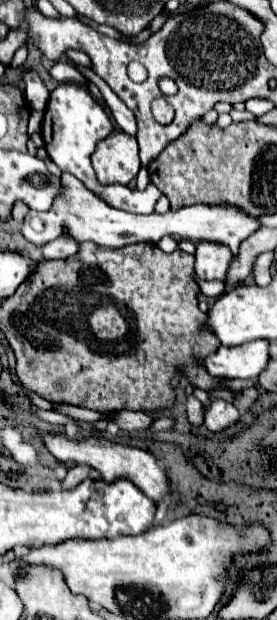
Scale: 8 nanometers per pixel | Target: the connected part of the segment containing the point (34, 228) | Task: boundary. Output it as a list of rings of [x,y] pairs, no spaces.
[[[61,174],[61,192],[55,196],[55,202],[51,210],[47,212],[27,212],[21,234],[37,244],[43,246],[55,238],[59,238],[66,230],[72,238],[78,242],[92,241],[99,246],[108,248],[121,248],[139,242],[151,242],[157,244],[163,236],[173,236],[173,238],[183,238],[183,240],[193,240],[193,242],[215,242],[229,246],[231,252],[238,254],[240,243],[253,234],[259,228],[259,222],[239,210],[237,206],[207,206],[207,204],[195,204],[187,206],[183,210],[169,210],[167,214],[147,214],[147,216],[137,216],[137,214],[127,214],[123,210],[111,208],[105,202],[101,202],[93,192],[89,192],[83,182],[79,182],[71,174]]]

